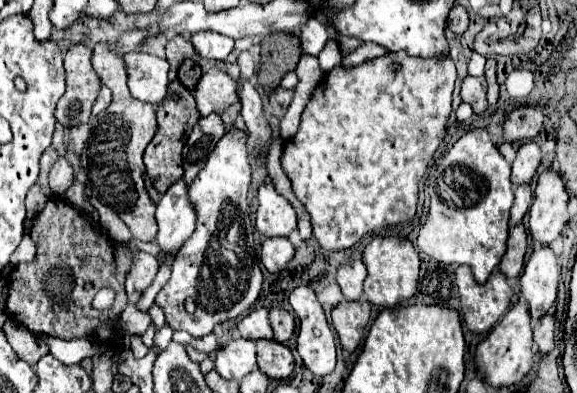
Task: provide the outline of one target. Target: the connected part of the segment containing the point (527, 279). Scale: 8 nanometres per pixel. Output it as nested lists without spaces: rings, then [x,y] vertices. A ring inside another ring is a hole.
[[[547,246],[533,250],[519,278],[521,296],[529,302],[529,312],[533,320],[545,316],[553,306],[557,298],[557,282],[559,282],[559,266],[553,250]]]

